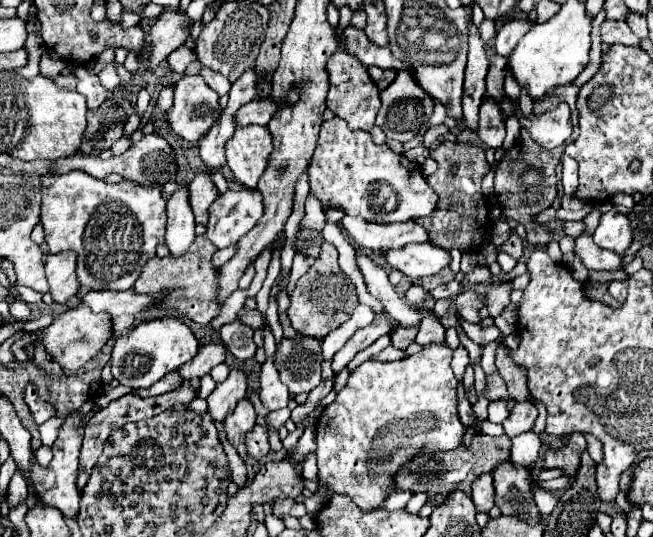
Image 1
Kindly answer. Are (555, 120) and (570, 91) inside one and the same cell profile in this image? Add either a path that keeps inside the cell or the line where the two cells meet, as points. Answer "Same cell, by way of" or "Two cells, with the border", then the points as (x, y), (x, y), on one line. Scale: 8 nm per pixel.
Two cells, with the border (532, 113), (541, 115), (542, 113), (554, 110), (562, 103), (567, 103), (570, 106), (572, 119), (572, 136), (570, 139)

